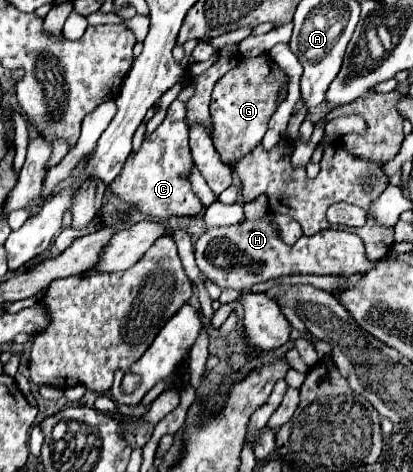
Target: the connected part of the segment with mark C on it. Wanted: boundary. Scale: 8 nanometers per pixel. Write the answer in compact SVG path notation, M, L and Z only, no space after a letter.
M175 100L165 120L159 128L143 140L141 150L127 158L121 174L111 182L111 192L117 194L121 200L131 202L149 218L167 220L169 216L193 216L197 214L203 204L193 194L189 184L189 172L193 168L193 158L189 150L189 136L187 136L187 106L181 100Z

